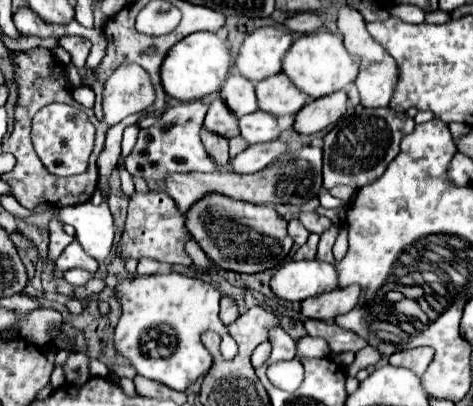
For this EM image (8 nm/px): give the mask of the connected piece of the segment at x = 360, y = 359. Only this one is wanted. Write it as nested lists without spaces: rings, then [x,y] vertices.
[[[365,346],[363,350],[359,350],[359,352],[355,354],[355,362],[353,362],[349,368],[353,370],[353,376],[355,376],[355,374],[357,374],[361,368],[375,366],[379,360],[381,360],[381,354],[379,354],[375,348],[371,348],[371,346]]]

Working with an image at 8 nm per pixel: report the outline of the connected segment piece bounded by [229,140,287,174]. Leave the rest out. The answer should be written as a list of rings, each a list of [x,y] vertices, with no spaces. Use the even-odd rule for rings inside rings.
[[[279,140],[263,142],[263,144],[251,144],[239,156],[231,158],[229,164],[231,164],[233,172],[239,172],[239,174],[259,172],[261,168],[269,166],[277,156],[281,156],[285,150],[287,150],[287,144],[279,142]]]

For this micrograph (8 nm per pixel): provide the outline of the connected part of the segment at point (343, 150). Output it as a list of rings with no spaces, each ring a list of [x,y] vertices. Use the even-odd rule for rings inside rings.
[[[367,108],[339,120],[325,136],[323,146],[323,188],[331,190],[337,184],[363,188],[375,182],[399,154],[399,142],[415,128],[413,118],[393,108]]]

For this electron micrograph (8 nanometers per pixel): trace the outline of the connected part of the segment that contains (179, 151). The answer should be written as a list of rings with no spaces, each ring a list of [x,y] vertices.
[[[201,100],[177,104],[167,108],[161,118],[145,128],[139,130],[139,138],[131,154],[125,158],[125,168],[131,176],[139,176],[143,180],[163,182],[169,174],[183,174],[183,172],[213,172],[219,170],[213,160],[205,154],[205,148],[201,144],[200,131],[203,127],[207,104]]]

